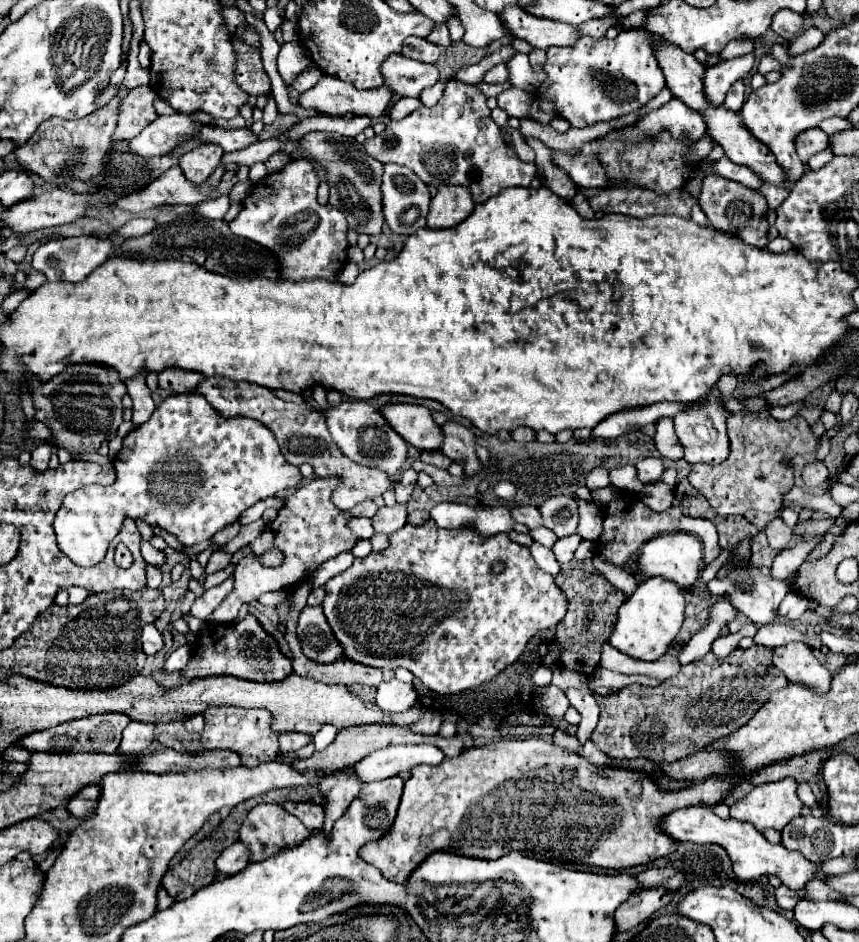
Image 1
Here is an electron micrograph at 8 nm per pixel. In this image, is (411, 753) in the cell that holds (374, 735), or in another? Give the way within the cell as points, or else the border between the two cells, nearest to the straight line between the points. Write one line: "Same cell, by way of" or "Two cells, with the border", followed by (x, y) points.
Two cells, with the border (353, 765), (362, 760), (362, 758), (369, 756), (372, 752), (377, 752), (391, 745), (435, 744), (435, 747), (442, 749), (445, 757)

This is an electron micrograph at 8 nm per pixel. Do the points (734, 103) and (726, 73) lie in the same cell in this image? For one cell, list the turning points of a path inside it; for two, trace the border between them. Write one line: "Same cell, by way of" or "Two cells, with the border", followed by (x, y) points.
Two cells, with the border (723, 105), (726, 94), (729, 92), (730, 86), (733, 86), (738, 80), (742, 79)

